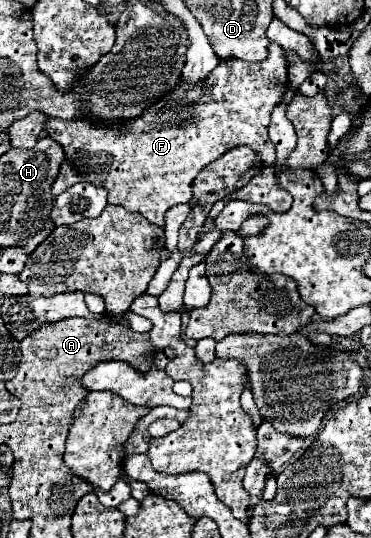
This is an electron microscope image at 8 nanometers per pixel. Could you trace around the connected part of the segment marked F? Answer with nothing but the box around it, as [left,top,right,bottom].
[47,42,289,228]

